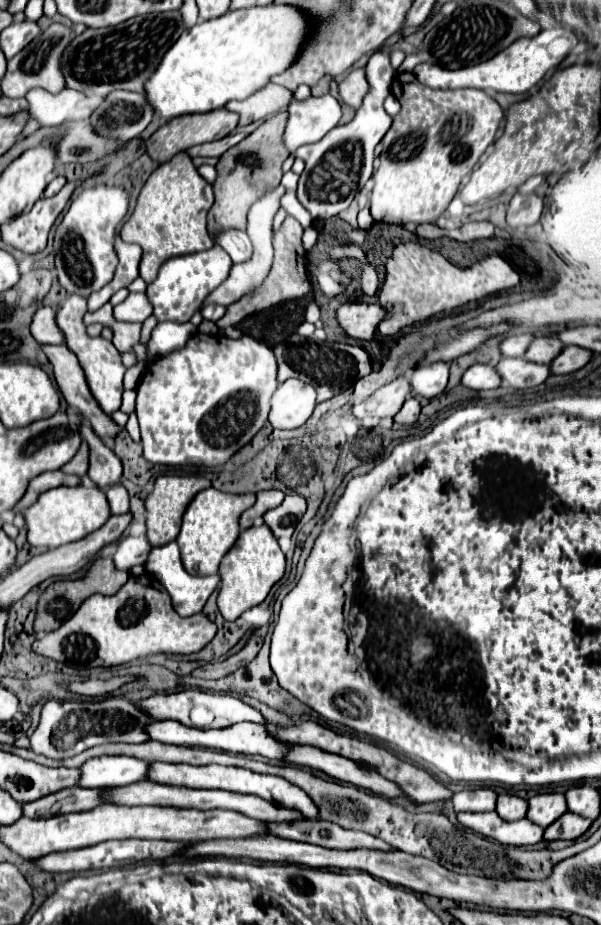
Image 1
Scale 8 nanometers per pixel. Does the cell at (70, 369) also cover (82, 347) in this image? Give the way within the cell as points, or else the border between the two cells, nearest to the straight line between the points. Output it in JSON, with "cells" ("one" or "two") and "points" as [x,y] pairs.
{"cells":"two","points":[[65,345],[78,357],[92,396],[98,401],[100,408],[110,415]]}

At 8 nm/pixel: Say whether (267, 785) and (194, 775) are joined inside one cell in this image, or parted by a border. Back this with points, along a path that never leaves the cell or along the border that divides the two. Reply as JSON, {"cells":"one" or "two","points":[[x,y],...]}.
{"cells":"one","points":[[231,775]]}

